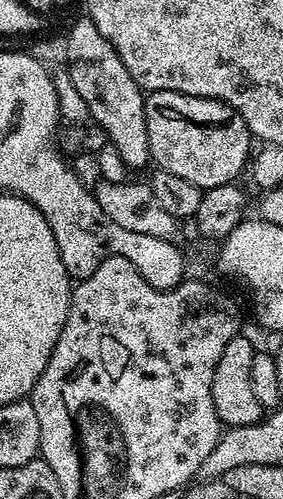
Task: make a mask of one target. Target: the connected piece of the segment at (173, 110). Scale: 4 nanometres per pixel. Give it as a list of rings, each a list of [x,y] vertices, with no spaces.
[[[159,90],[145,97],[147,142],[152,163],[160,171],[195,182],[202,190],[234,183],[246,171],[251,133],[243,118],[221,100]]]

